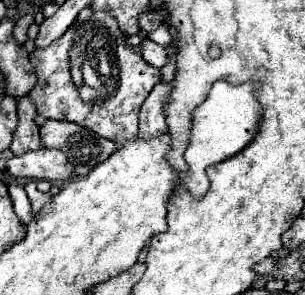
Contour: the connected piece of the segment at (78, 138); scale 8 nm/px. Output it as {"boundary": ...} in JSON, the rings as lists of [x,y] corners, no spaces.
{"boundary":[[[46,121],[40,127],[40,139],[44,147],[60,149],[68,155],[72,165],[96,167],[116,151],[116,145],[110,139],[68,121]]]}

